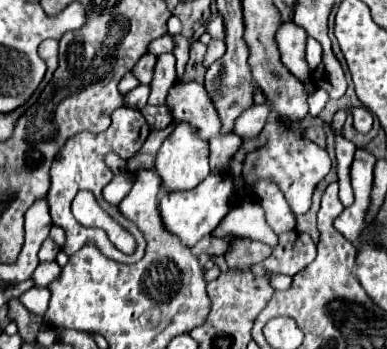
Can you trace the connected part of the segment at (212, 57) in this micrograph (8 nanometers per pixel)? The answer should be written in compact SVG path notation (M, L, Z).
M213 39L213 41L209 43L209 47L207 47L207 55L205 55L203 65L205 65L205 67L209 67L209 65L211 65L211 63L215 63L223 53L225 53L225 51L223 51L223 41Z

